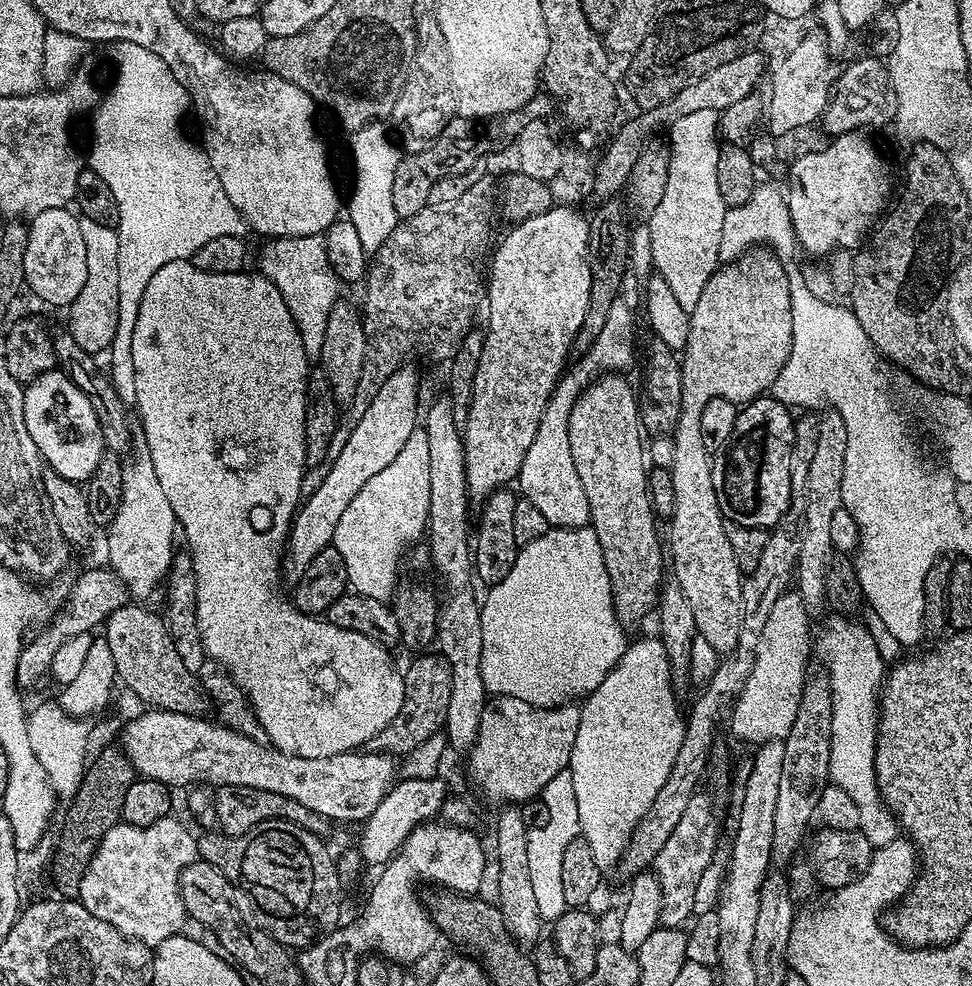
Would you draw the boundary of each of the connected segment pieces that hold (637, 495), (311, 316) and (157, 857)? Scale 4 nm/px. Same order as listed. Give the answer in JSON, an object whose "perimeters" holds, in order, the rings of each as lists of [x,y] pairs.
{"perimeters":[[[[605,374],[593,380],[578,402],[574,402],[568,419],[574,470],[578,470],[578,478],[582,478],[582,490],[586,490],[586,498],[590,502],[590,526],[594,534],[598,534],[598,543],[602,546],[614,610],[620,623],[625,626],[638,623],[651,608],[653,611],[657,607],[660,589],[666,580],[666,552],[663,547],[660,549],[660,536],[656,533],[658,517],[652,510],[648,493],[646,440],[642,435],[638,392],[636,400],[636,392],[628,385],[628,378],[624,374]]],[[[323,235],[319,236],[282,236],[272,238],[260,252],[259,275],[265,276],[274,286],[278,286],[278,294],[286,298],[286,306],[294,318],[300,331],[302,346],[310,358],[319,357],[322,342],[326,334],[326,324],[330,310],[338,302],[336,296],[342,289],[330,262],[326,258],[326,246]]],[[[169,814],[154,826],[145,828],[119,822],[106,830],[96,853],[90,858],[81,880],[78,899],[86,906],[86,910],[90,910],[90,914],[94,914],[94,918],[102,918],[102,922],[114,926],[123,936],[155,946],[183,929],[180,927],[186,921],[186,913],[180,893],[180,875],[186,866],[197,863],[197,860],[197,837],[192,837],[191,830],[182,821],[175,820],[175,815]]]]}

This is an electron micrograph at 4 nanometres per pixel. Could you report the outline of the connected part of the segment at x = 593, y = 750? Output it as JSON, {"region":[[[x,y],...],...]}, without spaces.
{"region":[[[658,638],[636,640],[627,645],[622,658],[606,674],[602,686],[583,701],[578,722],[578,738],[574,738],[572,751],[572,796],[576,799],[574,815],[580,823],[579,835],[590,842],[594,862],[601,870],[615,869],[624,858],[633,830],[650,810],[658,790],[666,786],[674,758],[678,758],[678,746],[682,746],[685,713],[676,701],[672,679],[672,667],[666,654],[666,646]]]}

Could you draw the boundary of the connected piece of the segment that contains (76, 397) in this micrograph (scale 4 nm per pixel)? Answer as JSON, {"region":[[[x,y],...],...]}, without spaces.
{"region":[[[63,371],[44,372],[24,388],[24,421],[26,430],[30,430],[30,438],[34,438],[34,446],[38,446],[41,461],[63,478],[86,482],[106,455],[102,430],[98,426],[94,406],[90,406],[90,398],[86,398],[86,394],[82,394],[80,387]]]}

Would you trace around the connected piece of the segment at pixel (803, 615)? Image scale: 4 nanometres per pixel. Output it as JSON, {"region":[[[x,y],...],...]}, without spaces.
{"region":[[[789,590],[778,598],[778,602],[774,602],[774,610],[770,610],[770,618],[766,618],[766,626],[762,626],[756,647],[754,670],[750,670],[750,678],[746,678],[746,686],[742,694],[736,697],[730,712],[733,734],[752,744],[751,746],[759,746],[767,740],[783,740],[788,735],[790,726],[794,726],[806,685],[804,667],[808,664],[808,616],[809,609],[804,607],[799,595]]]}

